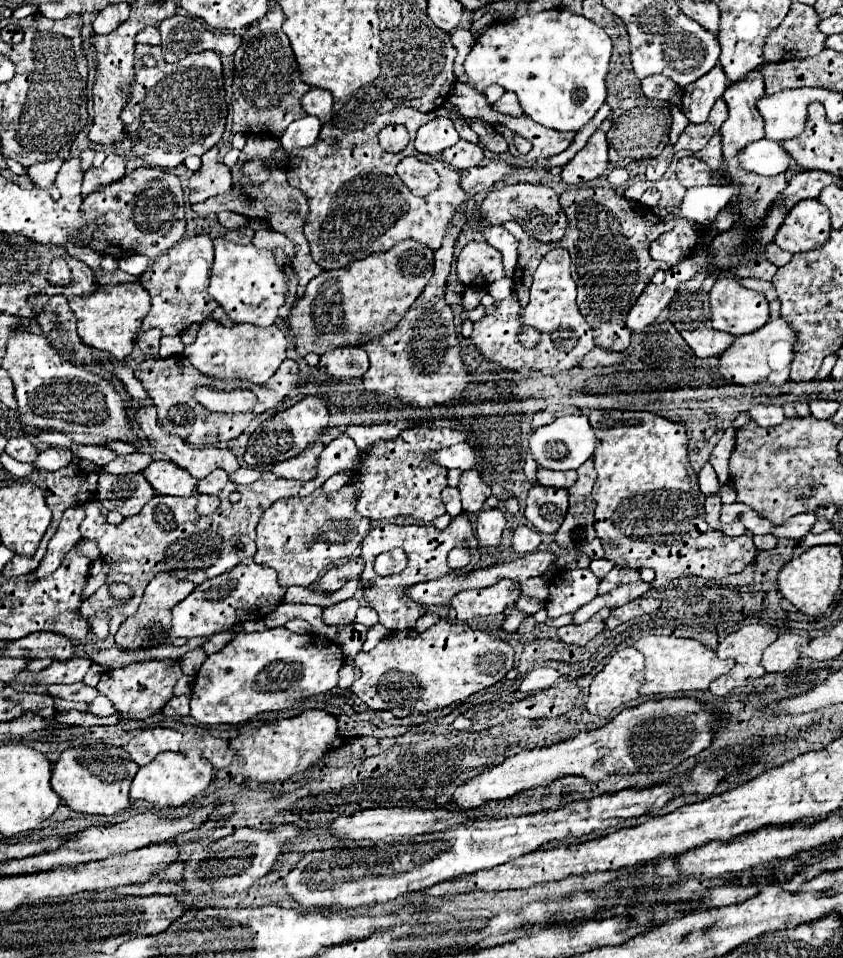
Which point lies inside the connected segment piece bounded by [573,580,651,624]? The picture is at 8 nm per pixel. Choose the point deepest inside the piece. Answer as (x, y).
(622, 595)

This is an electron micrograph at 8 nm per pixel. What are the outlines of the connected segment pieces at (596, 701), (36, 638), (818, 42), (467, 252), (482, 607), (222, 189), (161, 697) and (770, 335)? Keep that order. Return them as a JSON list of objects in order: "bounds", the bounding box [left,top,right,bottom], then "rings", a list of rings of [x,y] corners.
[{"bounds":[585,646,643,714],"rings":[[[633,646],[631,648],[621,648],[617,650],[611,660],[605,664],[605,668],[593,678],[589,686],[589,698],[585,708],[591,714],[611,714],[615,708],[619,708],[625,702],[631,702],[639,696],[639,688],[643,684],[643,656],[637,652]]]},{"bounds":[1,632,75,660],"rings":[[[39,632],[39,634],[29,634],[25,638],[9,642],[7,648],[1,650],[3,656],[17,658],[55,658],[55,660],[69,660],[75,652],[71,640],[65,636],[57,636],[51,632]]]},{"bounds":[763,4,825,62],"rings":[[[791,4],[789,14],[775,32],[765,38],[763,54],[767,62],[817,56],[825,48],[825,34],[817,28],[817,12],[807,4]]]},{"bounds":[457,242,503,286],"rings":[[[469,242],[457,258],[457,278],[467,286],[489,286],[503,274],[501,252],[487,242]]]},{"bounds":[451,580,519,622],"rings":[[[499,580],[497,584],[483,590],[465,590],[453,596],[451,606],[457,614],[457,620],[467,622],[479,616],[501,614],[507,604],[517,602],[519,586],[513,580]]]},{"bounds":[189,146,231,202],"rings":[[[215,146],[201,156],[201,168],[189,178],[189,202],[205,202],[211,196],[229,192],[231,172],[219,160],[219,150]]]},{"bounds":[97,660,181,720],"rings":[[[147,660],[147,662],[137,662],[129,664],[123,668],[107,670],[99,684],[97,690],[101,696],[109,698],[117,710],[121,712],[123,718],[133,718],[133,720],[143,720],[155,712],[159,712],[167,700],[171,698],[173,686],[181,678],[181,668],[177,660]]]},{"bounds":[719,318,793,386],"rings":[[[777,318],[767,322],[763,328],[737,336],[735,342],[719,356],[719,374],[733,384],[753,386],[753,384],[773,384],[779,386],[789,380],[789,366],[793,360],[793,330],[785,320]]]}]

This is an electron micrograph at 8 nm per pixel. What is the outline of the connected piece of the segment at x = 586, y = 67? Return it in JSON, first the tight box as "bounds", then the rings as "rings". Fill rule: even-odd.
{"bounds":[465,8,611,130],"rings":[[[561,8],[525,14],[509,22],[493,22],[481,36],[477,36],[475,46],[471,48],[465,60],[465,74],[471,78],[471,84],[483,92],[491,84],[499,84],[505,90],[517,94],[519,104],[527,116],[537,124],[553,130],[581,130],[605,102],[605,76],[609,70],[611,58],[611,40],[603,28],[591,20],[571,14]]]}

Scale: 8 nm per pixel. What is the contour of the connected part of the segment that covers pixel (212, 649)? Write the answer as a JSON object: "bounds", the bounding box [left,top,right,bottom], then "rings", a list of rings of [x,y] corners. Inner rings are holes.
{"bounds":[203,632,235,656],"rings":[[[219,632],[219,634],[215,634],[215,636],[203,646],[205,654],[207,654],[207,656],[209,656],[209,654],[215,654],[215,652],[221,650],[229,640],[233,640],[233,636],[235,636],[235,632]]]}

